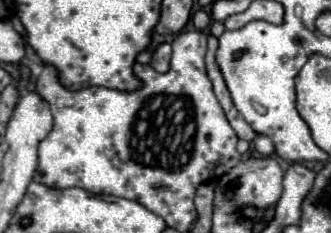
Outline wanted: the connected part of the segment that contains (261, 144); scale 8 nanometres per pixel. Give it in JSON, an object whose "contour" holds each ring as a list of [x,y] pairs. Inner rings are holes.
{"contour":[[[258,134],[258,136],[254,138],[254,146],[256,146],[256,150],[258,150],[262,156],[270,156],[270,154],[274,152],[272,140],[270,140],[268,136],[262,136],[262,134]]]}

